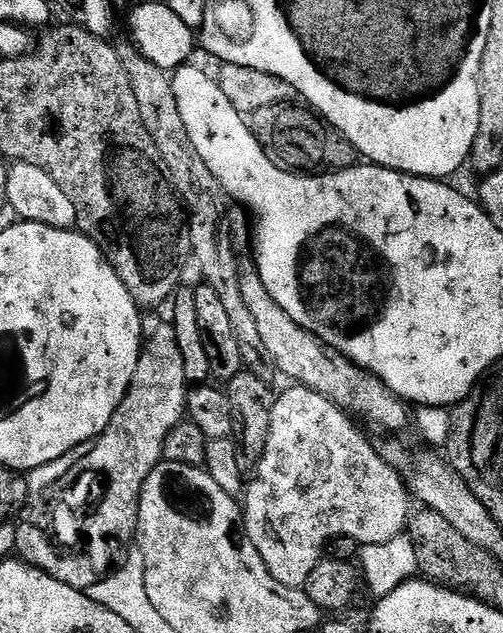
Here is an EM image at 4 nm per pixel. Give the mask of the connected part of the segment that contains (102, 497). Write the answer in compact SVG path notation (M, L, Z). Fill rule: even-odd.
M170 324L158 326L154 335L145 339L130 390L120 408L116 408L102 437L85 451L87 454L70 471L66 470L58 481L49 487L50 505L37 518L36 523L26 517L21 519L23 522L17 523L17 557L40 568L48 576L83 592L89 592L96 583L103 582L115 573L125 563L138 533L138 505L144 480L148 480L150 473L163 461L162 449L168 432L172 432L187 417L187 393L184 356L177 344L174 327ZM48 526L55 540L48 540Z

